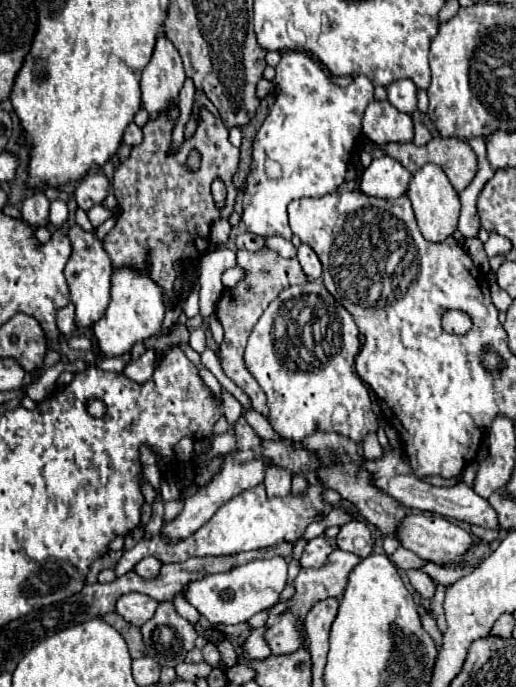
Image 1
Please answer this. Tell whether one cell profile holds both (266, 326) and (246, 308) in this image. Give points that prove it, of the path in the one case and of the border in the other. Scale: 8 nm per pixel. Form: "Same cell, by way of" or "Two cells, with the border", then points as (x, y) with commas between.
Two cells, with the border (257, 380), (247, 369), (244, 360), (249, 335), (251, 335), (251, 331), (255, 328), (265, 309), (281, 294), (281, 291), (292, 286), (303, 286)

